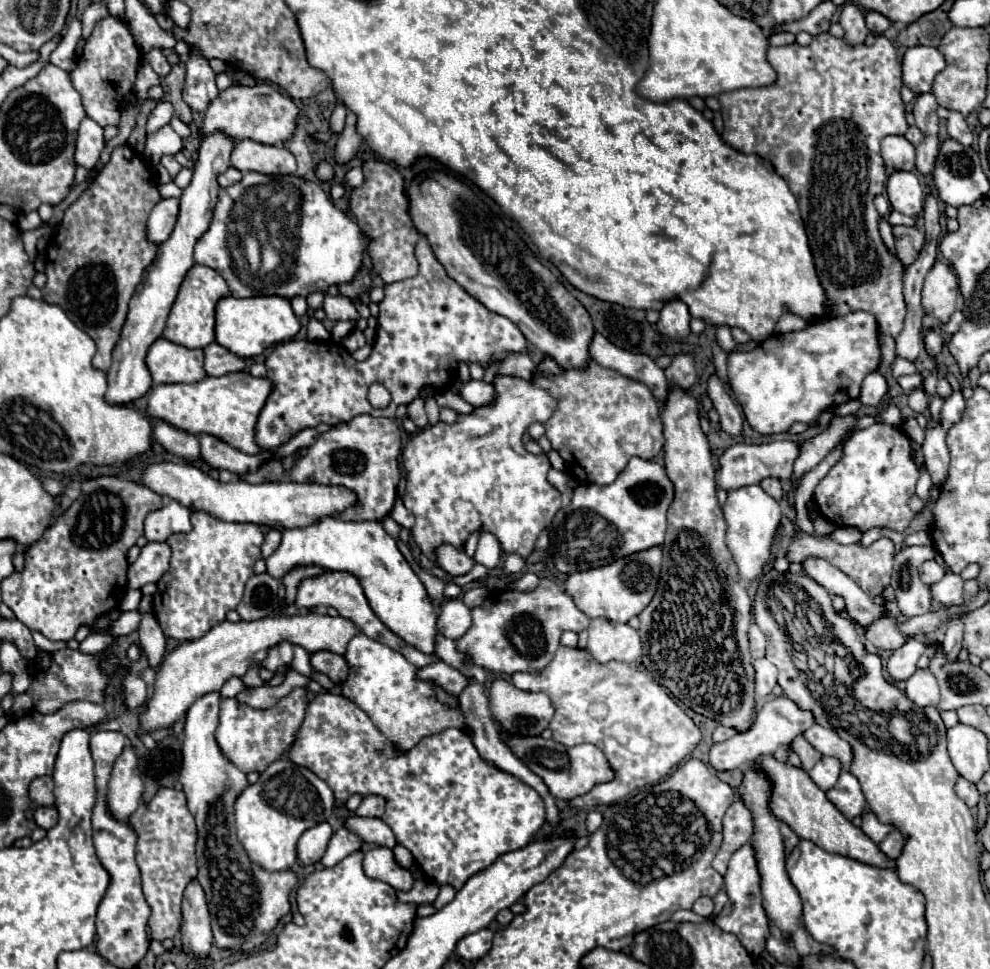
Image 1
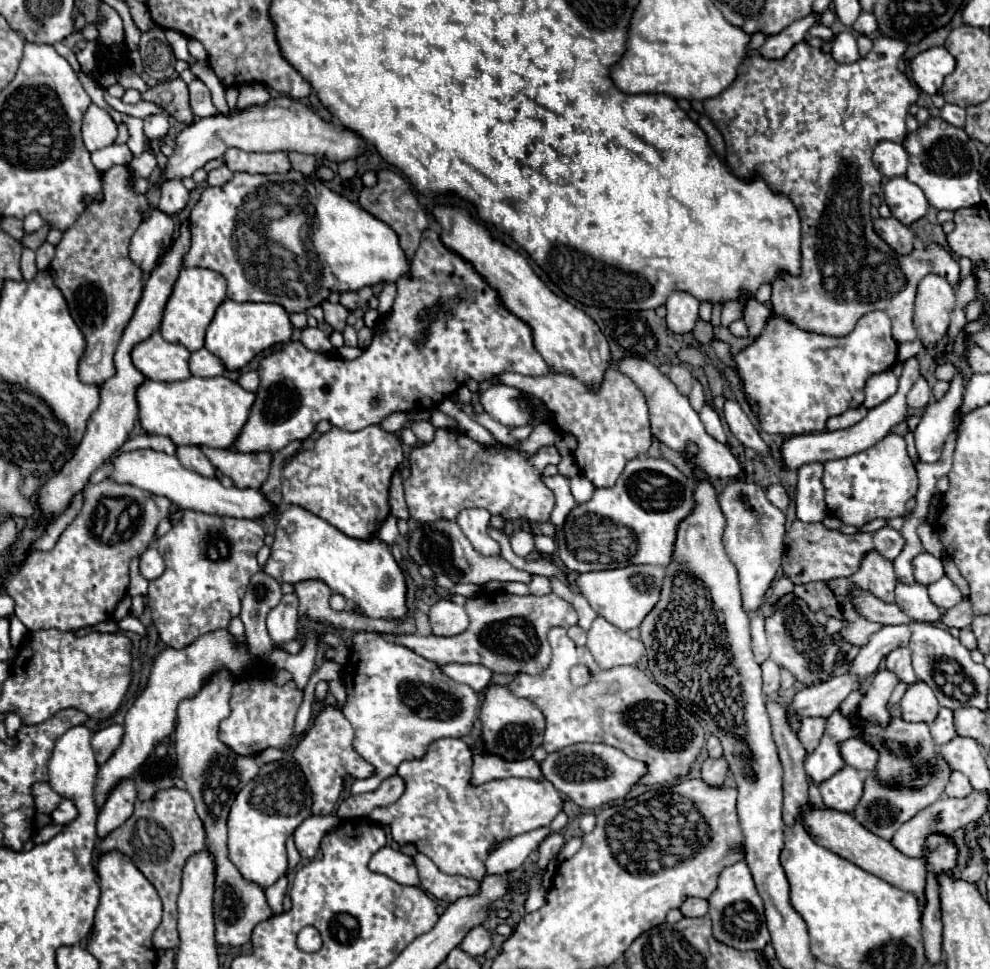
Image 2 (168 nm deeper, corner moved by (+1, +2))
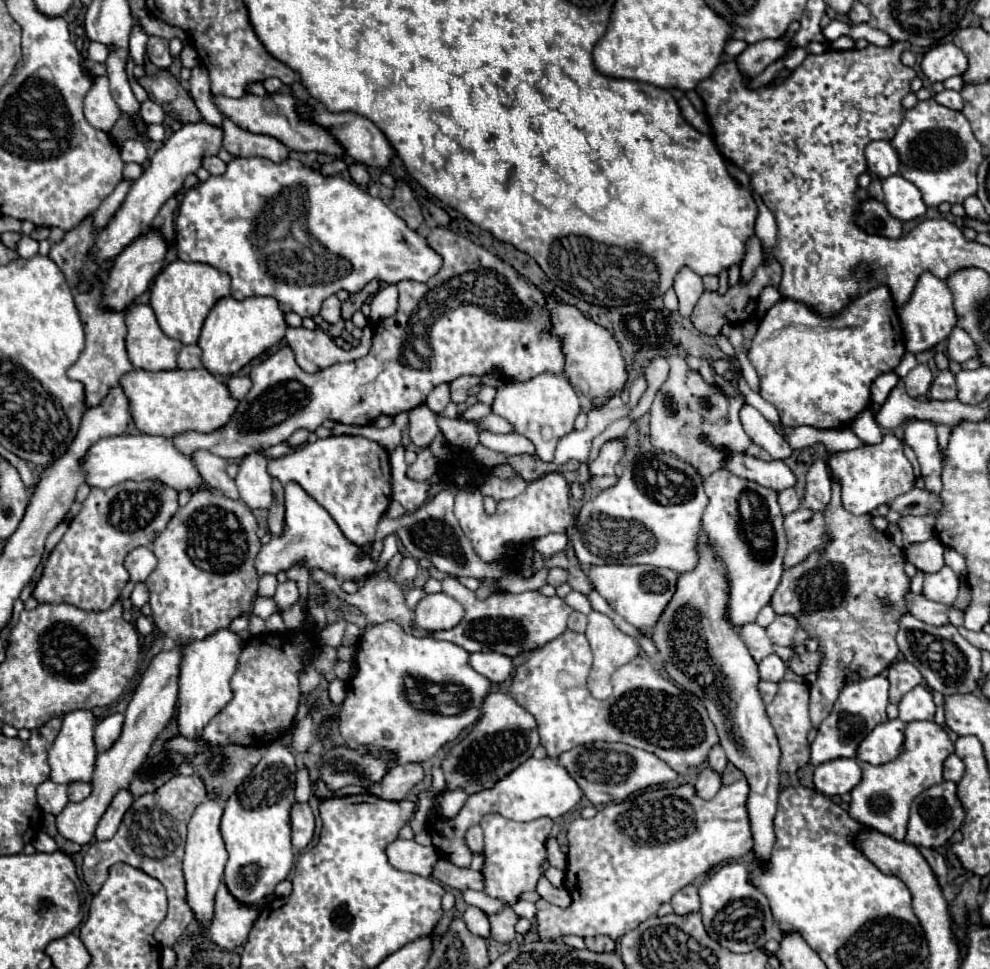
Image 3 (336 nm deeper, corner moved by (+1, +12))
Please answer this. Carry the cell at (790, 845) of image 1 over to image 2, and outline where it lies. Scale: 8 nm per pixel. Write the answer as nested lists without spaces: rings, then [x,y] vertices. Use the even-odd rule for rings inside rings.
[[[768,700],[768,716],[772,722],[774,742],[778,746],[780,762],[784,766],[784,808],[782,818],[784,824],[794,824],[800,808],[808,800],[808,776],[804,772],[804,758],[808,756],[798,736],[790,730],[786,720],[786,708],[780,702]]]

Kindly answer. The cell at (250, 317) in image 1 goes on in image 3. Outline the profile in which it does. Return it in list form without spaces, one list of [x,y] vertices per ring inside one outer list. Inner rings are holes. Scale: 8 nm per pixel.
[[[232,296],[220,298],[210,314],[204,320],[198,346],[202,348],[202,362],[216,376],[236,374],[250,360],[260,356],[264,350],[276,346],[286,334],[284,312],[278,306],[276,298],[270,296],[252,296],[236,300]]]

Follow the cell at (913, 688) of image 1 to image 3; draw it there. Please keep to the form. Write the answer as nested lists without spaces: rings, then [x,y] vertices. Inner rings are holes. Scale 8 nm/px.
[[[924,684],[914,686],[914,690],[906,692],[904,698],[898,704],[900,710],[900,720],[902,722],[912,722],[912,720],[934,720],[934,698],[930,690]]]

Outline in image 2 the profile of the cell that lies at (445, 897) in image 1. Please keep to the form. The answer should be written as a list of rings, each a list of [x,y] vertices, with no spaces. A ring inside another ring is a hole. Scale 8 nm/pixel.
[[[424,854],[414,856],[418,874],[420,874],[420,888],[444,902],[456,902],[464,896],[480,894],[480,882],[466,878],[466,876],[450,876],[438,870],[438,866]]]

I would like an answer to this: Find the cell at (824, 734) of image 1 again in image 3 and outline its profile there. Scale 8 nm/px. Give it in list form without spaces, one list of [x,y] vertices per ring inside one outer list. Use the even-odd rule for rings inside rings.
[[[900,718],[878,724],[860,744],[856,758],[868,764],[886,764],[894,760],[902,750],[904,740],[904,722]]]

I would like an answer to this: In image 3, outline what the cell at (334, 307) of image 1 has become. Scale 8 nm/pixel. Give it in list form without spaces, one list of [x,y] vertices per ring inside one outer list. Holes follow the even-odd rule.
[[[330,296],[324,300],[322,304],[322,310],[320,310],[320,316],[330,322],[330,324],[336,324],[342,316],[340,316],[340,300],[336,296]]]

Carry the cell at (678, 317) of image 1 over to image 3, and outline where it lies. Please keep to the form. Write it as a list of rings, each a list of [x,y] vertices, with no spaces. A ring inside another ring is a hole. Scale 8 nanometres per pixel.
[[[682,268],[678,274],[676,274],[676,280],[674,280],[674,290],[676,290],[676,296],[678,296],[678,312],[680,316],[690,316],[700,294],[704,292],[704,286],[702,286],[702,278],[698,274],[694,274],[690,268]]]

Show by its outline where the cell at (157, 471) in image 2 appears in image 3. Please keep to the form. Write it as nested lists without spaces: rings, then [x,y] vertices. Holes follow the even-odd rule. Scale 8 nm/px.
[[[124,434],[124,436],[112,436],[112,438],[98,440],[88,450],[84,458],[84,468],[86,468],[88,486],[96,486],[96,488],[110,488],[126,480],[158,480],[178,492],[184,492],[184,490],[196,492],[198,488],[204,488],[208,492],[218,492],[202,480],[192,460],[184,456],[166,436],[152,436],[152,434],[128,436]]]

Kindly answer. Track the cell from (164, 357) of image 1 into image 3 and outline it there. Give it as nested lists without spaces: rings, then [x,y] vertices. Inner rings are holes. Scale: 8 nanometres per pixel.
[[[134,304],[126,310],[126,326],[128,326],[128,336],[126,336],[126,350],[128,358],[134,368],[158,372],[158,370],[174,370],[178,366],[178,350],[182,350],[182,342],[168,338],[162,328],[158,326],[158,320],[154,316],[154,310],[146,304]]]

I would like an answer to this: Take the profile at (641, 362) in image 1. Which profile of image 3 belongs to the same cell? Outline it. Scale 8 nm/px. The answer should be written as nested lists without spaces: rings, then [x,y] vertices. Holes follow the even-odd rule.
[[[724,450],[724,468],[738,478],[746,478],[758,482],[760,486],[772,488],[776,492],[794,486],[796,478],[790,468],[782,460],[760,460],[744,452],[728,452]]]

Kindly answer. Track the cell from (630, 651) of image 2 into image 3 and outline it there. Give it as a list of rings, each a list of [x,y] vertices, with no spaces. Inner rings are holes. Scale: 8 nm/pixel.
[[[592,610],[592,612],[588,614],[586,638],[588,638],[590,648],[592,648],[592,652],[594,652],[594,664],[592,664],[592,672],[590,672],[590,678],[588,678],[588,690],[594,694],[594,698],[606,700],[606,698],[612,694],[612,684],[610,684],[612,672],[614,672],[618,666],[622,666],[622,664],[630,662],[632,658],[636,658],[640,646],[638,646],[636,638],[632,638],[632,636],[624,634],[622,630],[618,630],[618,628],[614,626],[614,622],[612,622],[606,614],[596,612],[596,610]]]

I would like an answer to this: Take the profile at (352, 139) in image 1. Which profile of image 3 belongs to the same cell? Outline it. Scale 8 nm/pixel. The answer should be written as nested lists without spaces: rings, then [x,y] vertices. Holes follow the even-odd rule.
[[[352,162],[352,164],[348,166],[348,172],[350,172],[352,180],[354,180],[358,186],[366,186],[366,184],[368,184],[368,180],[370,180],[370,176],[368,176],[368,170],[366,170],[366,166],[364,166],[364,164]]]

